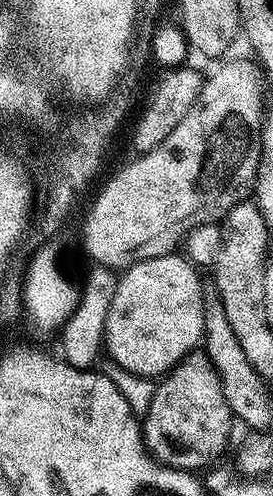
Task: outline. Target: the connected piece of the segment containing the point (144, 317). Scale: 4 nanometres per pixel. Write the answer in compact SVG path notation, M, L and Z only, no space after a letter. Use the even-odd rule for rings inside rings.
M181 253L142 259L125 273L116 280L109 308L105 310L104 350L112 362L131 373L164 376L202 342L203 280L197 276L198 268Z

